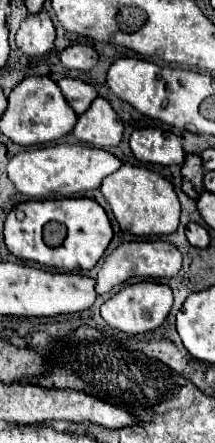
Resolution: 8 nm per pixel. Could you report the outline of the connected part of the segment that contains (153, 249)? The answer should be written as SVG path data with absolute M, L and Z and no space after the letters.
M131 241L119 245L115 251L111 251L97 275L97 295L109 293L119 283L125 283L131 277L145 277L145 279L169 279L175 277L181 269L181 253L175 245L167 241Z

